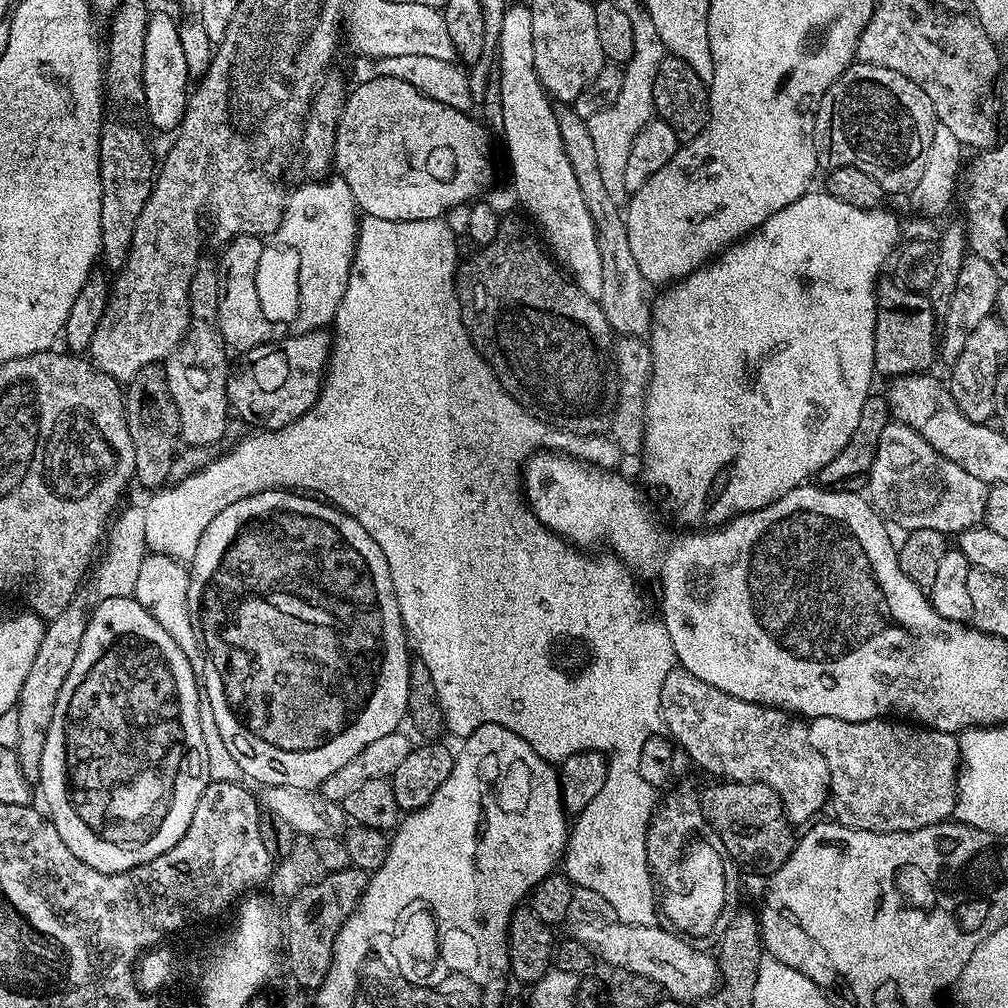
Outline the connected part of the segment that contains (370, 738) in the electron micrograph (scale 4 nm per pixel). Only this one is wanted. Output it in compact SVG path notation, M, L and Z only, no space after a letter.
M278 487L268 488L250 498L242 498L238 502L234 502L234 506L226 506L226 510L222 510L222 514L218 514L214 518L214 522L210 522L210 526L206 526L206 534L202 534L202 542L198 542L198 550L190 561L188 581L190 582L190 590L188 591L190 618L194 622L196 635L200 637L202 656L203 660L205 659L204 672L202 668L202 692L210 702L210 707L214 709L214 722L218 722L218 731L222 734L222 742L226 742L230 755L237 760L238 766L244 771L245 777L249 781L251 779L257 780L260 786L294 786L295 788L319 789L320 784L326 782L326 778L330 778L330 774L334 774L334 770L346 766L346 762L350 762L350 758L354 758L354 754L358 754L358 750L366 750L366 746L370 746L370 742L375 742L377 738L382 738L385 734L397 731L403 725L400 723L405 723L410 699L410 683L408 684L410 641L408 633L404 631L402 614L398 610L398 602L390 582L390 566L386 566L386 554L382 554L378 542L374 542L374 538L370 538L370 534L366 534L362 522L350 518L350 514L346 514L341 508L336 508L315 495L301 494L296 490L285 490Z

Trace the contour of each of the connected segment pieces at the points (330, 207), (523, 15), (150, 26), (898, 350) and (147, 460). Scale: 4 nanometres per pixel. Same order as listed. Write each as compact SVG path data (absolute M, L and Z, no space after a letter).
M338 174L306 182L287 195L283 218L274 233L277 241L299 253L298 296L301 308L304 308L304 288L312 288L312 280L340 280L340 295L344 295L356 252L360 217L350 186Z
M527 3L512 4L500 20L500 128L504 131L504 144L508 147L508 160L512 163L512 184L516 187L521 206L544 231L543 239L546 244L548 239L547 247L551 255L563 265L582 294L590 294L590 298L599 300L602 294L602 257L598 250L598 234L594 218L590 218L590 210L586 210L586 198L582 198L582 189L574 176L574 166L570 166L570 158L566 156L560 118L557 109L552 109L552 106L553 101L536 73L532 9Z
M162 10L149 13L146 26L145 57L143 58L143 88L146 90L144 103L147 123L164 132L177 131L185 116L185 106L188 105L190 92L190 77L186 70L186 56L183 53L179 23Z
M881 283L876 290L874 362L879 375L895 378L924 374L938 356L938 317L927 295L909 291L899 283Z
M151 364L138 370L138 374L134 374L134 378L127 381L124 413L136 447L135 483L152 488L148 490L156 490L167 485L172 476L172 463L178 455L176 444L181 443L180 419L178 406L174 406L174 398L170 398L170 386L160 364Z

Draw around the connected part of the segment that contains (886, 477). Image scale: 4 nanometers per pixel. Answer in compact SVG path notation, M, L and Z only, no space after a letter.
M890 422L878 438L878 450L866 477L866 496L885 521L903 530L959 534L984 524L989 485L950 462L910 426Z

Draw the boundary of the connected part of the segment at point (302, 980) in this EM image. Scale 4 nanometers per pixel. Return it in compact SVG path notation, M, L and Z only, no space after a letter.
M349 866L346 870L338 870L325 874L318 882L306 886L297 896L291 897L288 904L288 932L286 928L286 944L288 940L288 972L293 976L300 988L315 990L320 987L321 982L332 965L332 951L338 930L346 922L346 918L356 909L356 904L362 898L364 887L368 884L369 873L360 868Z

